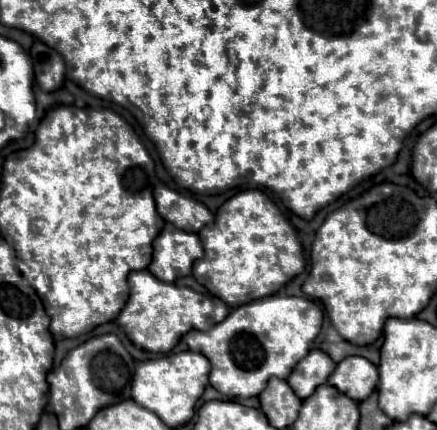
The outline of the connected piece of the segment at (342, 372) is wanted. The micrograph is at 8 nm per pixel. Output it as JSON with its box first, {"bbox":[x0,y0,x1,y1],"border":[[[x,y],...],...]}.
{"bbox":[329,355,377,401],"border":[[[359,355],[345,357],[337,363],[333,375],[329,377],[329,385],[337,387],[347,397],[353,397],[353,401],[363,401],[377,385],[377,367]]]}

